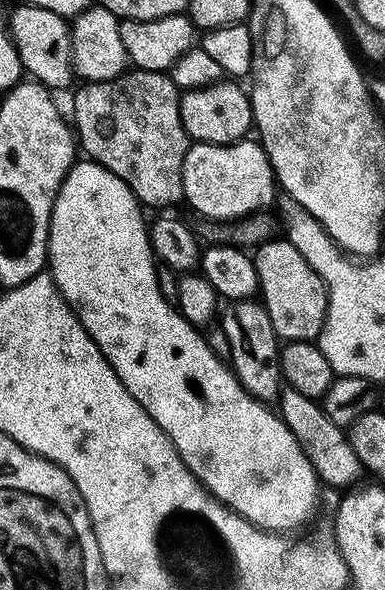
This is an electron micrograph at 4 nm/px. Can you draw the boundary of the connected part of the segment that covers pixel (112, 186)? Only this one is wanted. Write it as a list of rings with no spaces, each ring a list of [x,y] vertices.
[[[86,158],[81,162],[70,165],[70,171],[62,179],[62,185],[58,190],[58,196],[54,199],[54,209],[50,215],[50,246],[48,249],[48,273],[54,280],[60,294],[70,303],[78,321],[88,330],[88,334],[96,342],[98,349],[104,354],[104,358],[111,364],[112,370],[120,378],[120,382],[127,387],[129,394],[144,406],[144,410],[168,434],[168,438],[174,443],[174,449],[180,454],[180,458],[188,466],[188,470],[202,483],[211,496],[217,498],[219,502],[226,505],[236,514],[240,514],[249,524],[254,524],[258,528],[263,528],[266,532],[277,532],[279,534],[290,534],[293,528],[302,528],[314,516],[314,511],[318,508],[318,488],[320,481],[312,470],[312,462],[300,450],[300,442],[288,430],[288,426],[283,422],[281,415],[277,411],[269,412],[267,405],[251,396],[246,391],[240,381],[235,378],[233,371],[228,367],[227,361],[216,358],[208,346],[205,335],[195,325],[187,322],[182,317],[173,303],[164,298],[157,285],[156,257],[150,247],[150,234],[147,221],[142,221],[143,205],[134,197],[134,192],[116,174],[112,174],[103,166],[96,164],[93,160]]]

